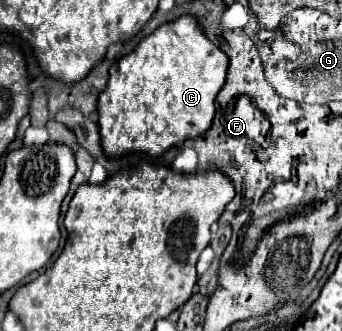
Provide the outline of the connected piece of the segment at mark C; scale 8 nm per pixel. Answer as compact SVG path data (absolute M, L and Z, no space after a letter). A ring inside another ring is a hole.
M191 17L165 23L145 37L133 53L109 69L109 81L99 95L99 135L107 157L125 153L163 155L169 147L201 137L215 115L215 95L225 83L227 55L215 47Z

